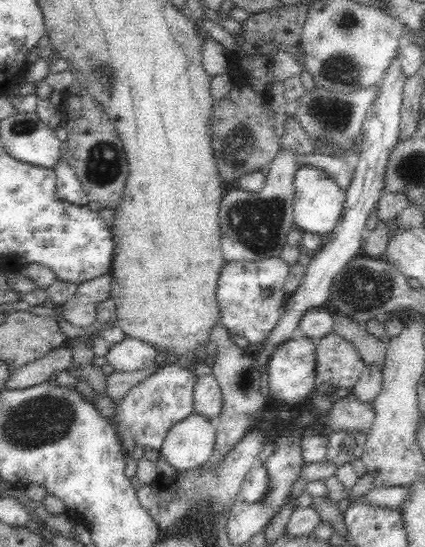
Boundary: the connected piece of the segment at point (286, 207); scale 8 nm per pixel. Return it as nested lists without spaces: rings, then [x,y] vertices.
[[[278,150],[265,173],[267,184],[260,192],[247,192],[236,185],[225,187],[219,210],[219,227],[222,234],[221,250],[226,261],[255,261],[277,258],[287,244],[287,236],[295,228],[293,222],[294,178],[299,169],[297,154]]]

